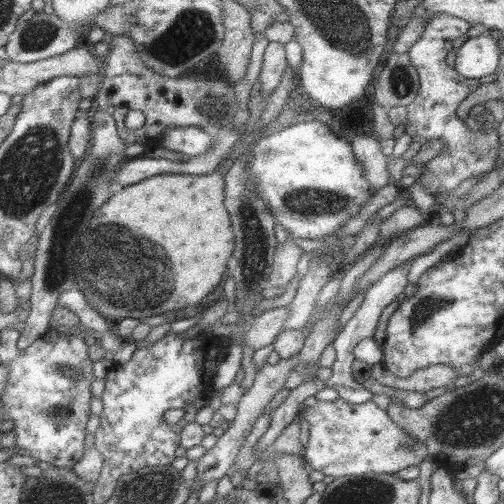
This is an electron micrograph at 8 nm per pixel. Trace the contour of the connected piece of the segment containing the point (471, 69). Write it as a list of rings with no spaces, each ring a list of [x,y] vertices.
[[[482,32],[481,35],[461,41],[456,50],[454,69],[462,77],[477,80],[496,72],[499,55],[497,40]]]

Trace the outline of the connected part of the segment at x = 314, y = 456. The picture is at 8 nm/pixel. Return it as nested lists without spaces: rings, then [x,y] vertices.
[[[339,396],[333,402],[317,400],[311,407],[303,406],[298,419],[307,420],[309,425],[308,441],[301,451],[302,458],[307,462],[309,469],[319,470],[326,479],[330,476],[333,479],[345,476],[362,476],[367,472],[395,474],[402,468],[419,464],[428,456],[425,444],[421,441],[417,441],[412,447],[402,446],[404,442],[409,441],[409,435],[389,418],[385,408],[376,406],[371,400],[355,404],[347,402]]]

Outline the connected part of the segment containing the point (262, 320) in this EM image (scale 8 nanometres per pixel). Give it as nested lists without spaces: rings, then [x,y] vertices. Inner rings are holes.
[[[288,306],[276,307],[262,312],[244,330],[244,344],[256,351],[273,343],[274,337],[279,333],[281,325],[287,320]]]

